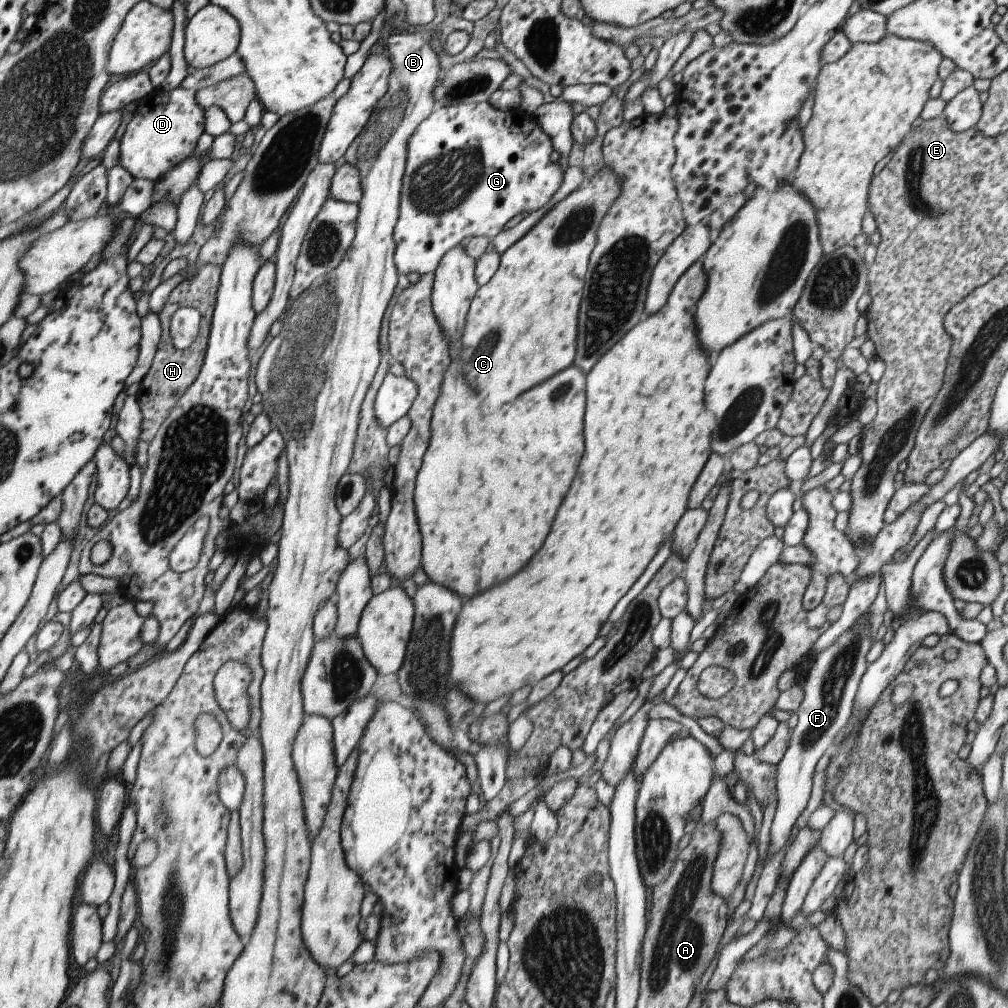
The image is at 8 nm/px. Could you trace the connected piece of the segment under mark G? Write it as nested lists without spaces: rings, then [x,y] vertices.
[[[487,101],[475,102],[475,104],[459,103],[456,106],[435,105],[431,114],[425,120],[419,122],[419,126],[417,126],[415,132],[409,136],[407,141],[407,158],[405,158],[405,172],[403,172],[403,178],[401,179],[398,217],[392,234],[395,244],[393,264],[395,264],[398,274],[406,275],[409,272],[415,272],[415,274],[423,275],[433,273],[441,260],[441,256],[449,248],[453,248],[455,244],[460,244],[459,241],[463,240],[463,238],[485,236],[490,240],[503,230],[503,226],[509,218],[517,216],[517,214],[527,215],[537,210],[537,208],[545,206],[545,202],[549,202],[549,198],[559,188],[564,172],[564,170],[559,168],[559,164],[551,162],[551,152],[553,152],[553,147],[549,137],[541,132],[541,128],[539,128],[532,115],[528,115],[520,108],[508,110],[507,112],[500,111],[489,106]]]

